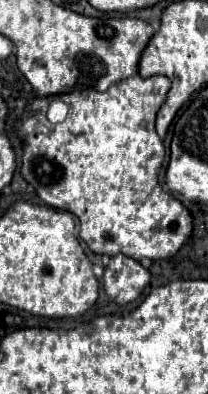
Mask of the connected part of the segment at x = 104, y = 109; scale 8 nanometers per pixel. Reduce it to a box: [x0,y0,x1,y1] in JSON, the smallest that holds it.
[16,75,192,259]

